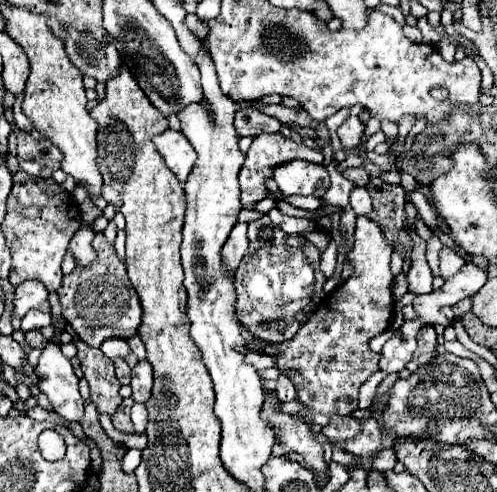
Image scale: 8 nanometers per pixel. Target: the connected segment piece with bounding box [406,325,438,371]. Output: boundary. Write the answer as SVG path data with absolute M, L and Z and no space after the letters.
M424 325L420 331L418 331L418 347L414 351L414 357L412 361L406 365L410 371L414 371L416 367L432 361L432 357L436 355L436 331L432 325Z

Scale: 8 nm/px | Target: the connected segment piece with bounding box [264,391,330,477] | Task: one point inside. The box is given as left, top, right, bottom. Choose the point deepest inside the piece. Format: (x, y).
(291, 432)

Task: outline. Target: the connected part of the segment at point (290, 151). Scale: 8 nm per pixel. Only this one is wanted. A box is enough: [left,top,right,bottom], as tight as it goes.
[240,133,324,209]

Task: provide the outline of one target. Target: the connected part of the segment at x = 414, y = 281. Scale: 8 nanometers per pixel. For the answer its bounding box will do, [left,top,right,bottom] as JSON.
[408,227,434,295]

